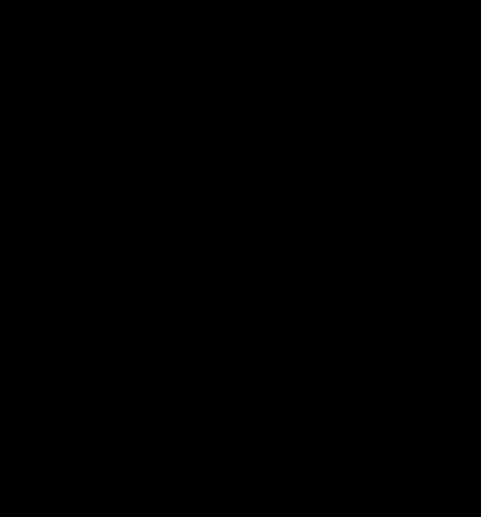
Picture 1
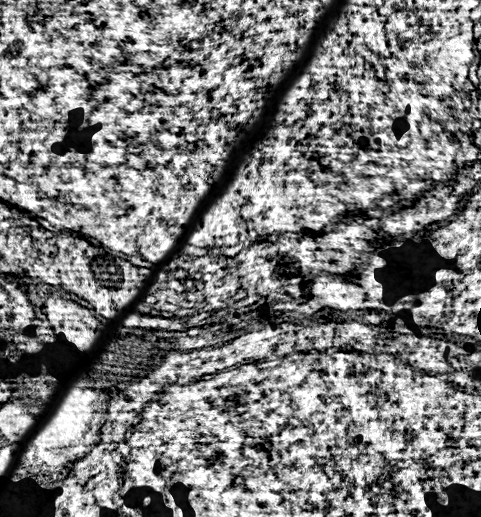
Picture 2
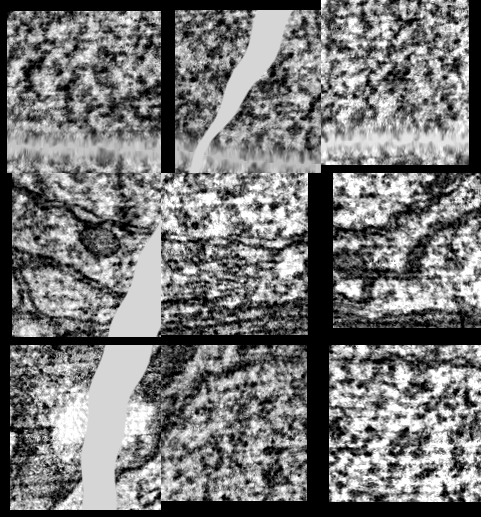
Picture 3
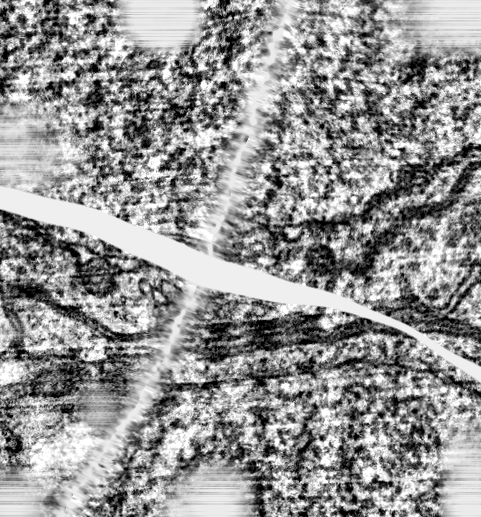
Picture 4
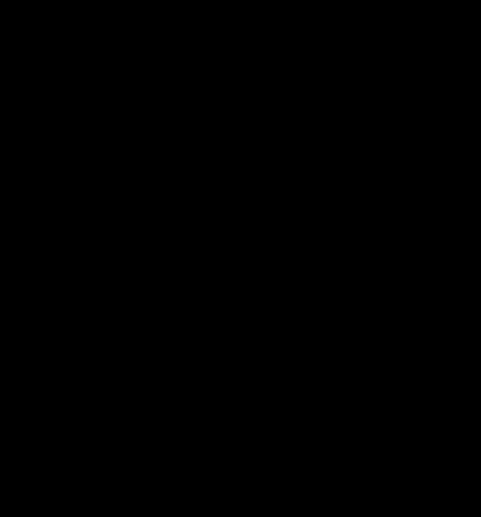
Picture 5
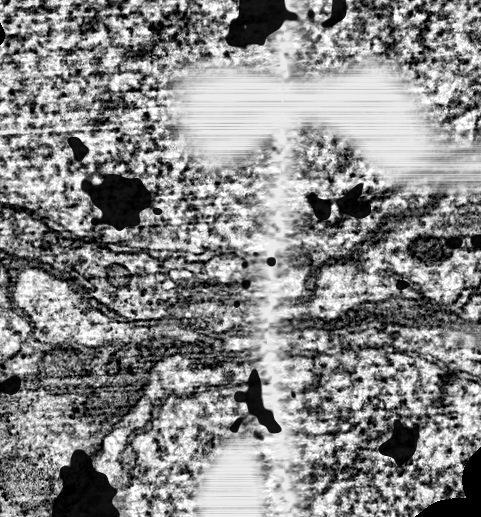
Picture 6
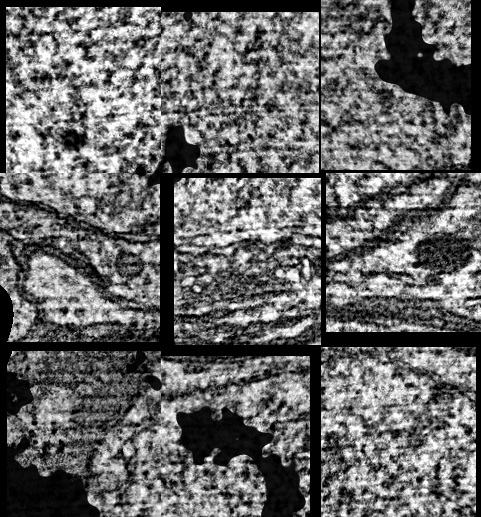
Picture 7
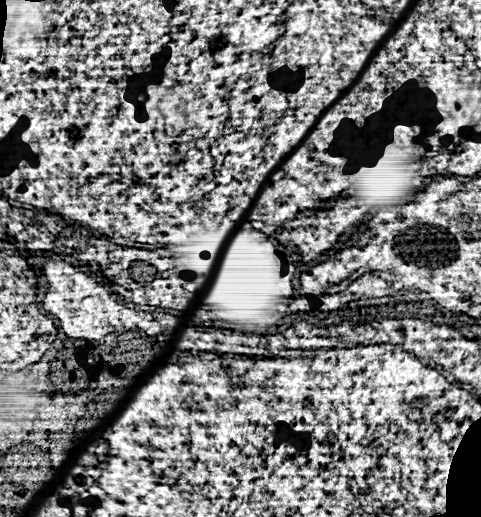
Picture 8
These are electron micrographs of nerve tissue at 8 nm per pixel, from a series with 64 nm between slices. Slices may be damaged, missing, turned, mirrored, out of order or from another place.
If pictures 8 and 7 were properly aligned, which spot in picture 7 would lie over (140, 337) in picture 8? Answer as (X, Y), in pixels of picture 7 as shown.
(126, 330)

